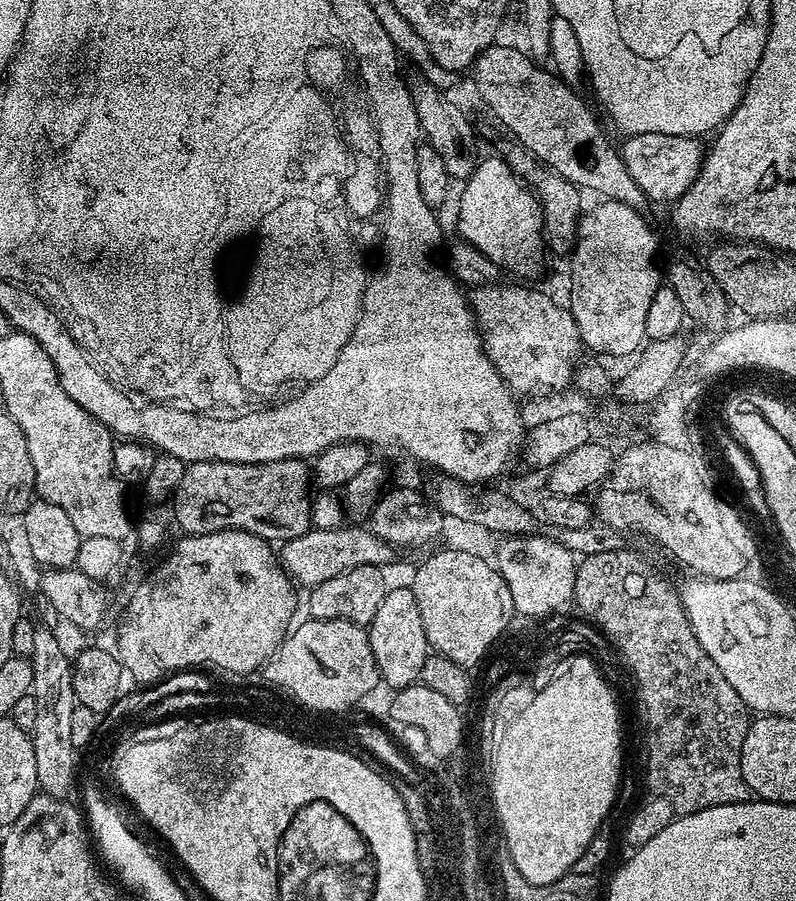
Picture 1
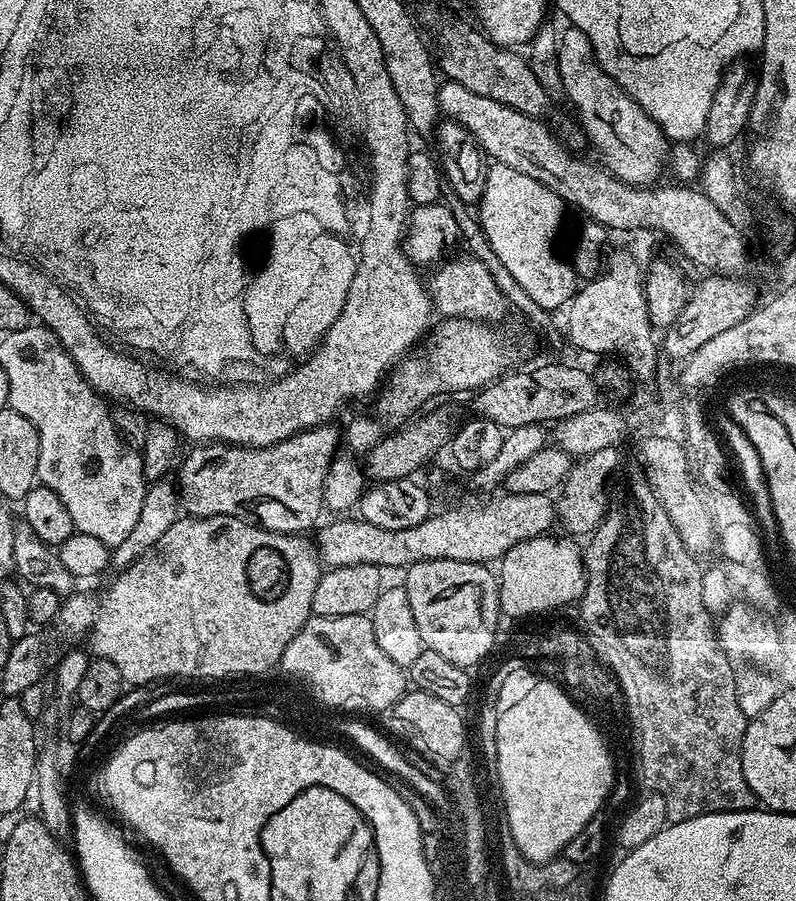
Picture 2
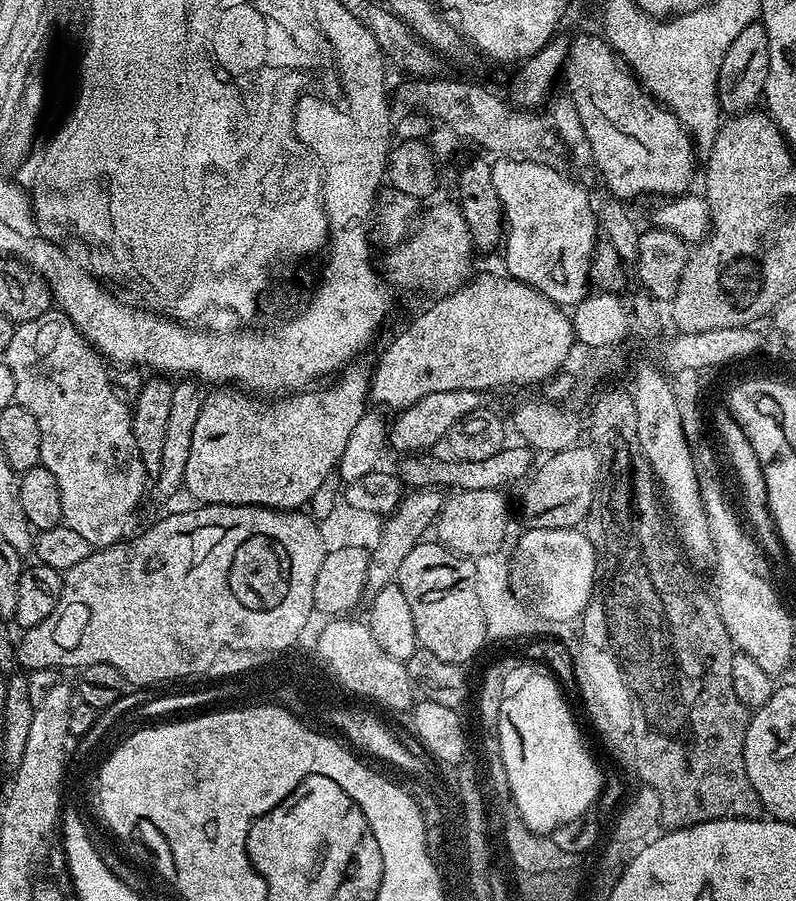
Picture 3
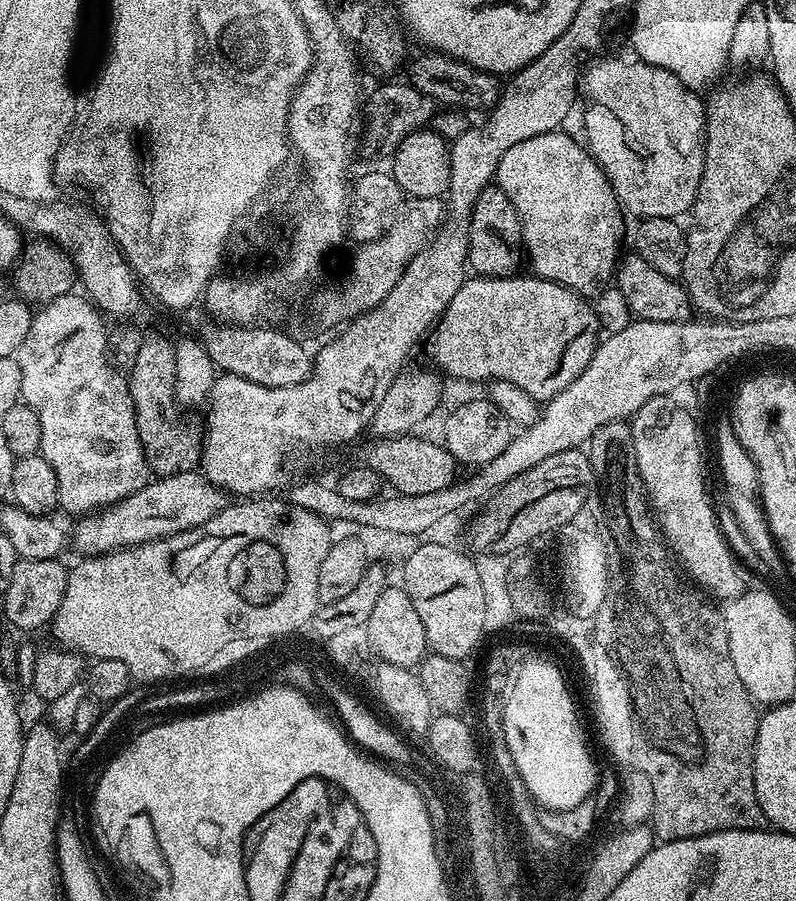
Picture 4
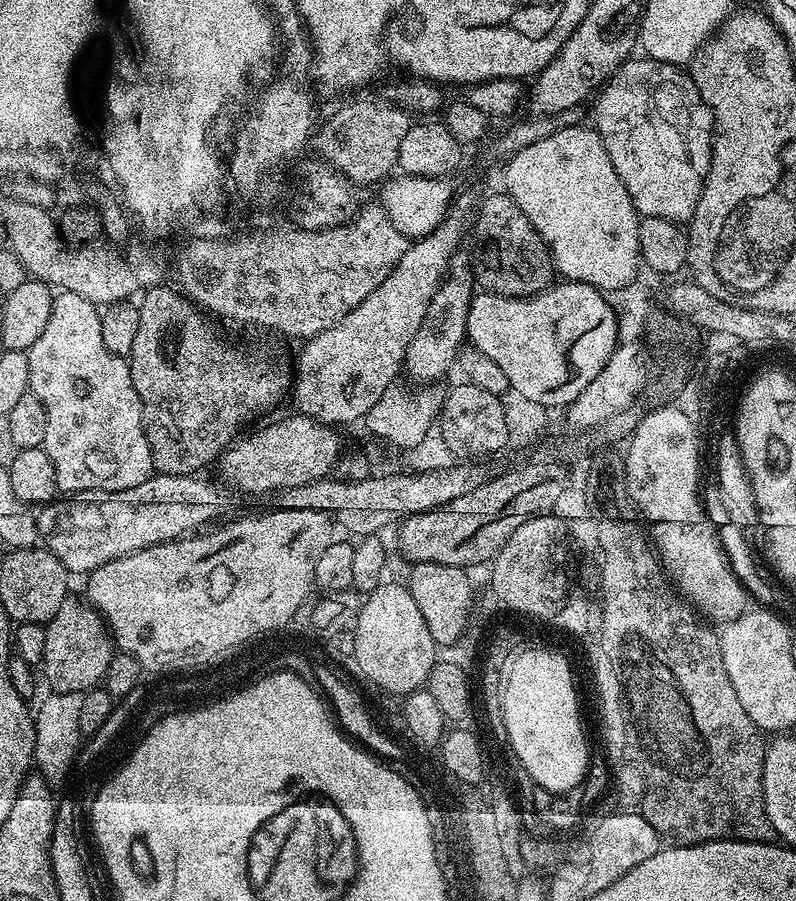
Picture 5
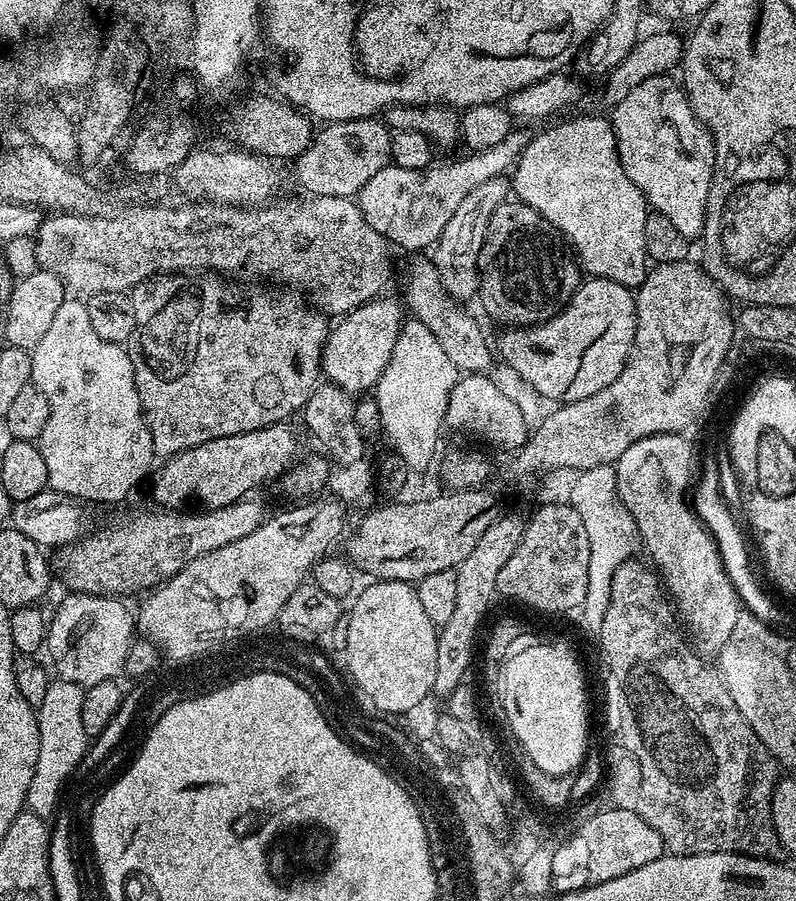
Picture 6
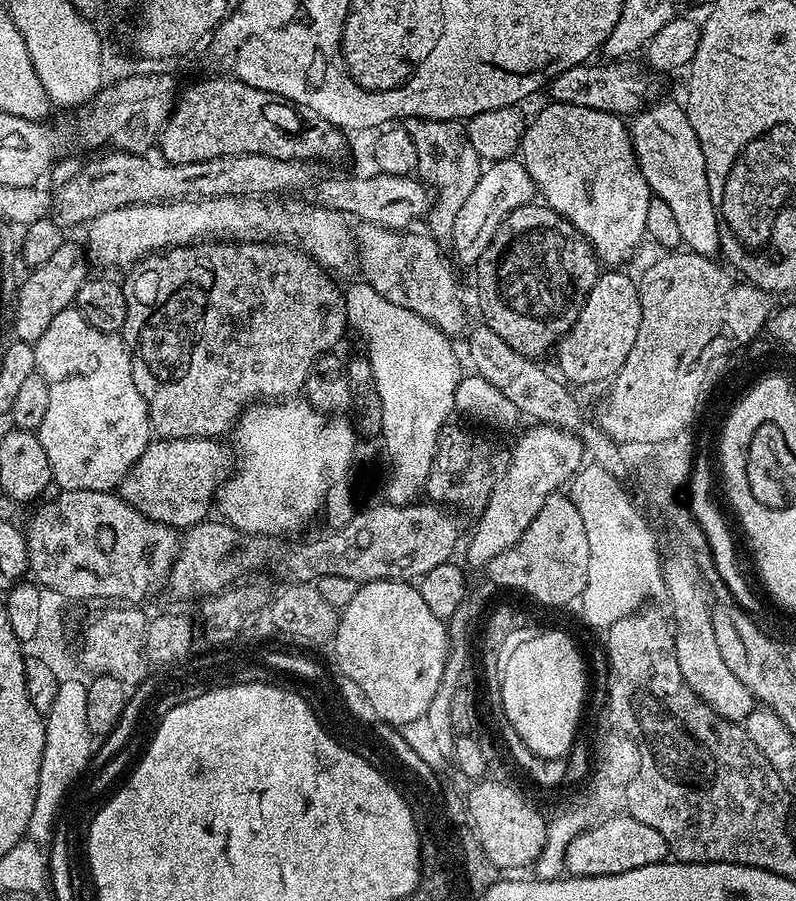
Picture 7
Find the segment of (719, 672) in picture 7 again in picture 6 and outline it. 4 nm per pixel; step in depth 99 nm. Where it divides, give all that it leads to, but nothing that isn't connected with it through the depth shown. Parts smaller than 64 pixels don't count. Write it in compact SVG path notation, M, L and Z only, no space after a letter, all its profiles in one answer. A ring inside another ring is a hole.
M676 437L642 438L616 459L614 467L618 498L634 518L639 543L648 551L647 559L654 565L679 619L691 635L696 635L695 643L704 644L705 653L724 648L735 637L732 635L740 624L742 605L727 577L716 541L684 506L687 445Z

